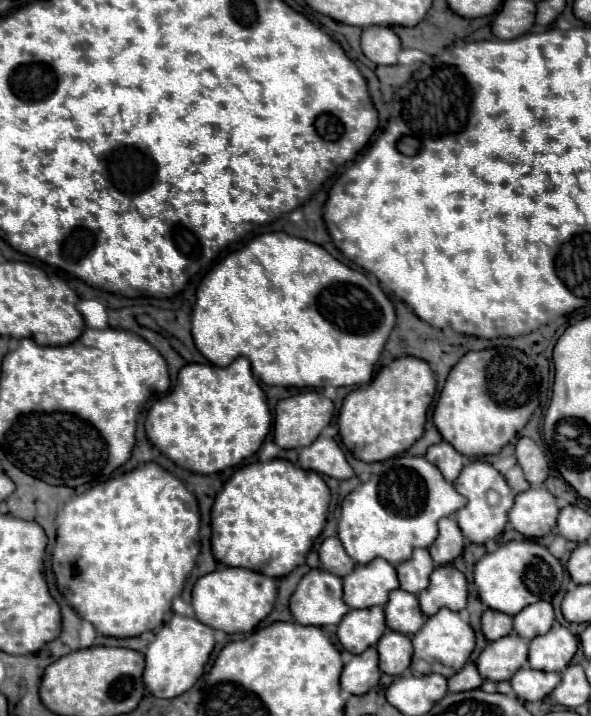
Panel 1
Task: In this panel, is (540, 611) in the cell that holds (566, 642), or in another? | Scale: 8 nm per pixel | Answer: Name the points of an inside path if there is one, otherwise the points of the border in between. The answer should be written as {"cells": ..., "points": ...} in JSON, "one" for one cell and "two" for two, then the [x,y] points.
{"cells":"two","points":[[529,642],[533,640],[533,638],[536,638],[537,636],[549,632],[551,626],[553,626],[553,624],[556,621]]}

